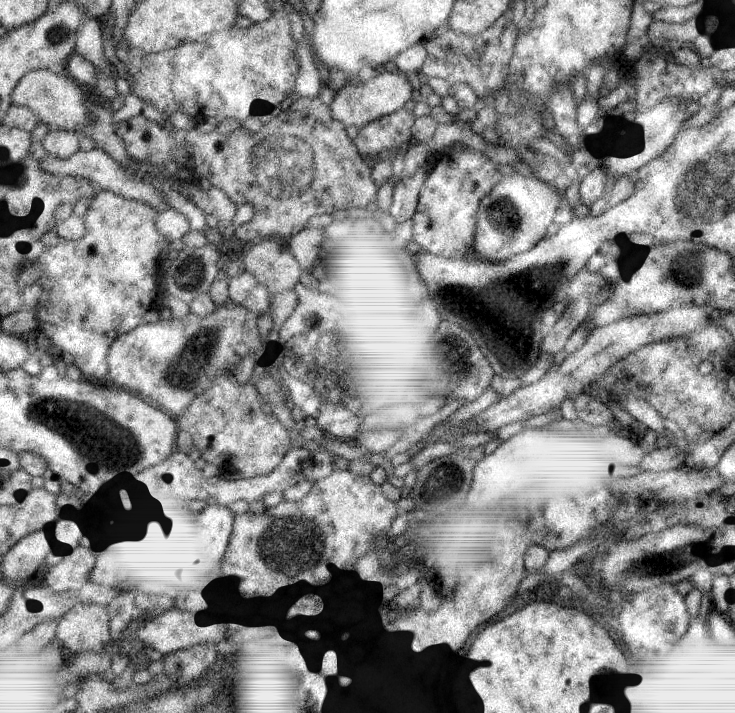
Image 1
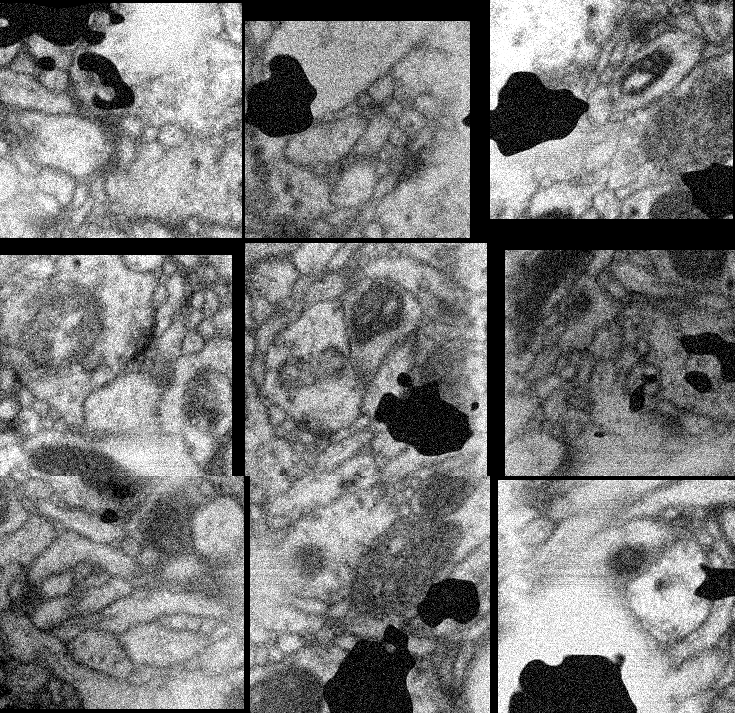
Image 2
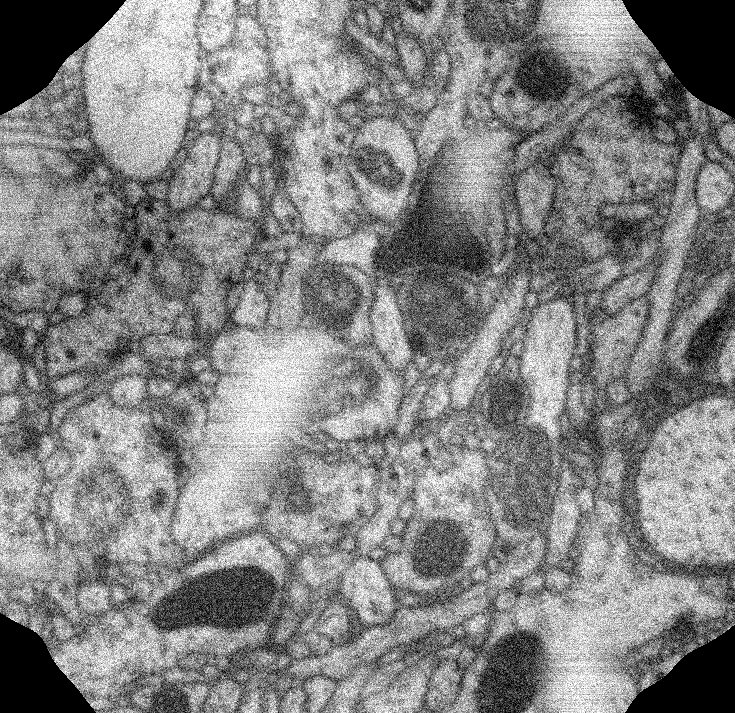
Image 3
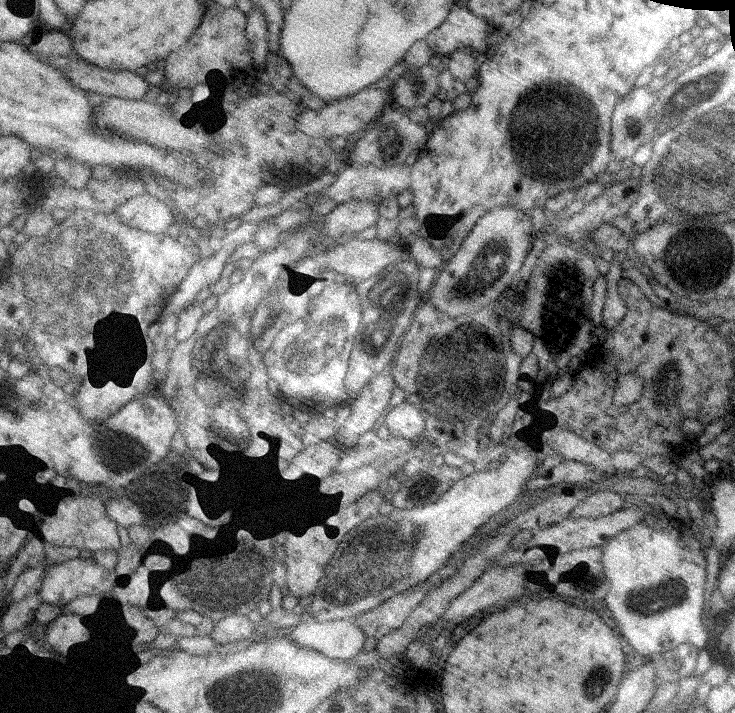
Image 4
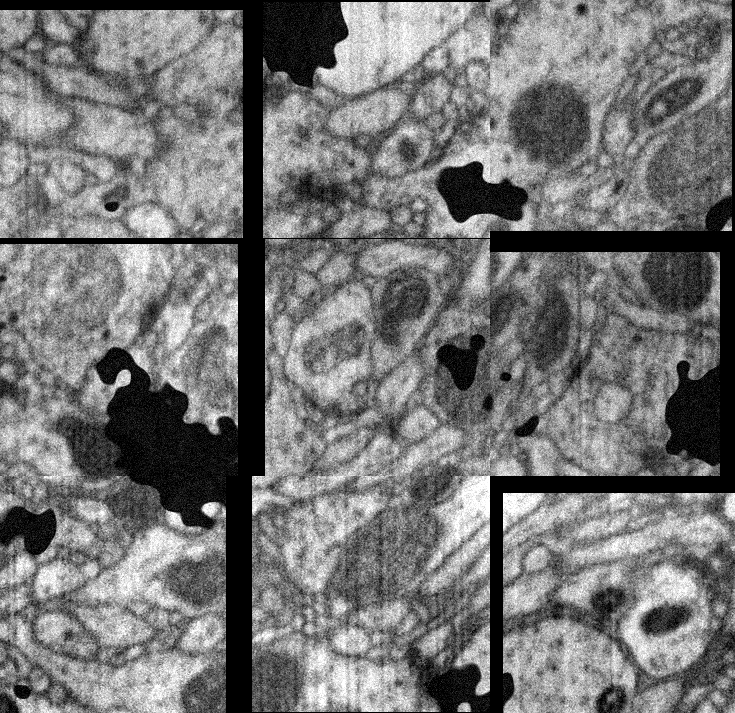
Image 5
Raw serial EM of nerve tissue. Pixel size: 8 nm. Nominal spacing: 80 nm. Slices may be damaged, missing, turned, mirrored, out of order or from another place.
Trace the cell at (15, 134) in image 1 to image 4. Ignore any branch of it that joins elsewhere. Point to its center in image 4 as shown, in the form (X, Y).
(10, 154)

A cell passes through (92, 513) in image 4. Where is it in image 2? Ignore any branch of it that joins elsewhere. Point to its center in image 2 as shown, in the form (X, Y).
(69, 549)

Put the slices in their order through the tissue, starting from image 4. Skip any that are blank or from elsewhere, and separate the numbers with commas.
4, 5, 2, 3, 1

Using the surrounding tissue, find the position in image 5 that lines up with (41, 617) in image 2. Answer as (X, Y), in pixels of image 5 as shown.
(10, 594)

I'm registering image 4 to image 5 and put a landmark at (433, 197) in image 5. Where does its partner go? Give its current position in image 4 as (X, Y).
(416, 195)

